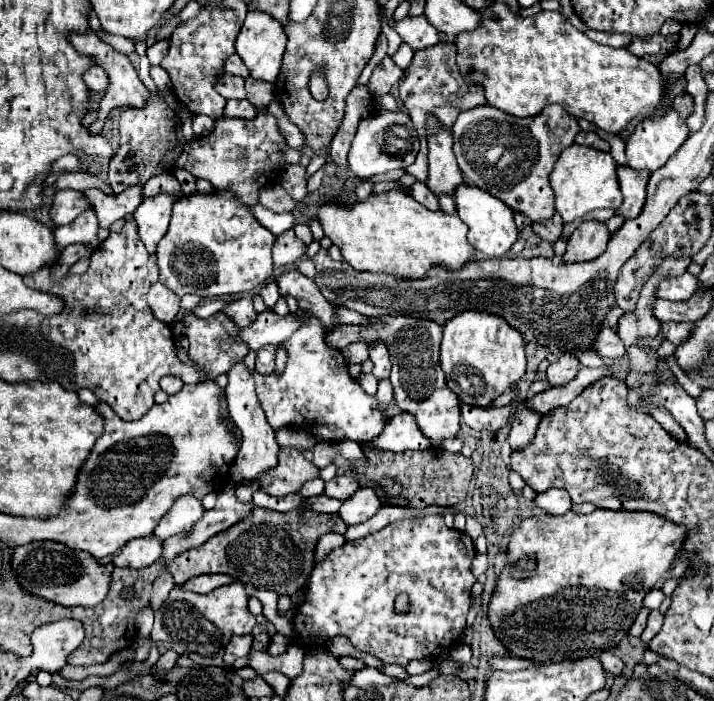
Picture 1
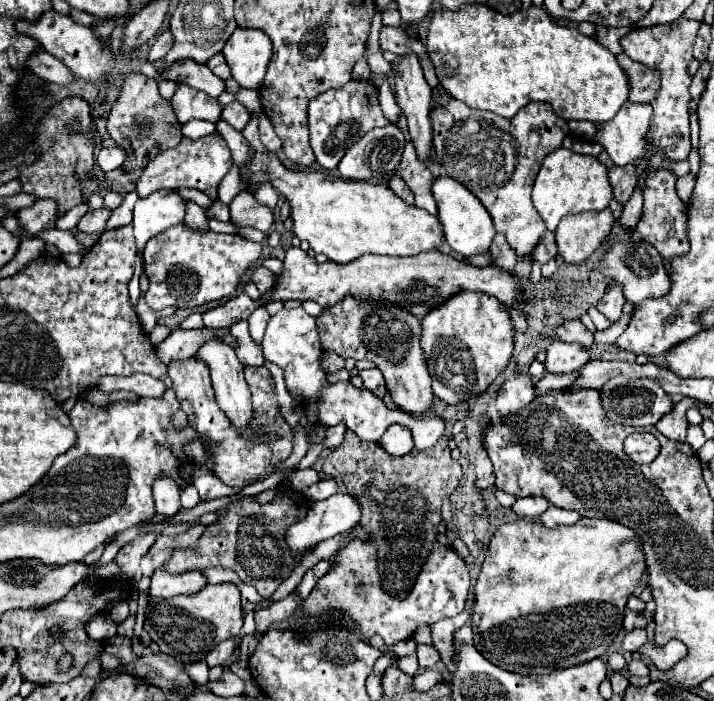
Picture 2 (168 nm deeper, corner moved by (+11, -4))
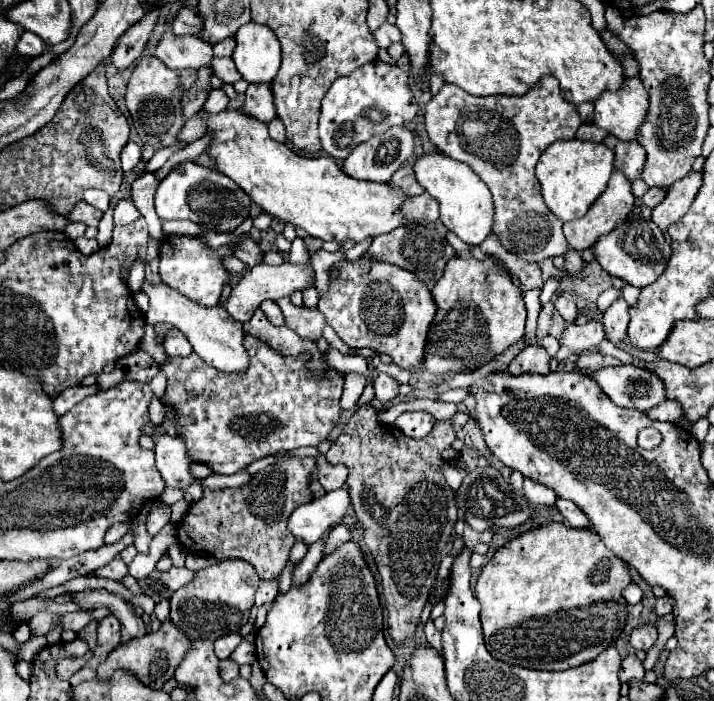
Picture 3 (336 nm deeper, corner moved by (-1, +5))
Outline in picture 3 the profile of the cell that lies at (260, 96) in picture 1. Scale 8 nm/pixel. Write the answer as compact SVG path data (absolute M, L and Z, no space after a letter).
M216 57L212 61L212 71L214 71L214 75L218 75L228 85L234 85L236 81L242 79L242 75L236 71L236 65L230 57Z

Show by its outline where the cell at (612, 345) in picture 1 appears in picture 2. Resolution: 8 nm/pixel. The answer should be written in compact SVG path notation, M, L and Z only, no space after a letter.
M570 320L570 322L564 322L562 326L558 326L556 338L564 340L564 342L578 342L584 348L592 348L592 344L594 344L592 332L588 332L580 320Z

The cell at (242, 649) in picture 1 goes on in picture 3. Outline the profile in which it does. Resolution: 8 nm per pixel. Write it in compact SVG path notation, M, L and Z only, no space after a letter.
M230 633L230 635L224 635L224 637L216 639L214 647L216 647L218 659L228 659L230 653L240 645L240 641L242 641L242 637L238 633Z

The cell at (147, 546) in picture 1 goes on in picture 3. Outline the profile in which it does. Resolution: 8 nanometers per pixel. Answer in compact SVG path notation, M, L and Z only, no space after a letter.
M168 507L166 509L152 509L150 517L148 517L148 523L146 523L146 529L148 529L150 537L156 537L162 531L162 527L168 523L168 519L170 519L170 509Z

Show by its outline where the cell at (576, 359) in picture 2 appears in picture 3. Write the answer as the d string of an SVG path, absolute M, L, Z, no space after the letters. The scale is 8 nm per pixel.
M590 321L586 325L568 325L562 331L560 337L560 351L556 353L556 359L561 362L572 353L584 353L598 347L598 343L604 339L604 327L598 321Z

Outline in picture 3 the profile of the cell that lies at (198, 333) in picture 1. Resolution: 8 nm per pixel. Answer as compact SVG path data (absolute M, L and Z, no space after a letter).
M245 336L243 343L250 356L250 367L244 375L216 371L214 367L204 363L196 353L184 359L168 359L162 365L168 377L166 399L170 405L178 409L178 431L188 447L188 455L192 455L192 461L208 463L214 469L214 473L222 475L238 473L256 459L274 455L284 449L298 449L302 445L318 447L322 441L330 437L340 417L338 401L344 383L342 373L330 369L322 379L316 379L306 371L308 353L298 357L282 357L274 353L268 345L250 336Z

